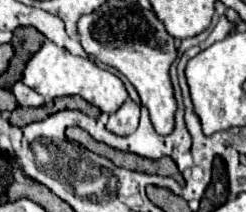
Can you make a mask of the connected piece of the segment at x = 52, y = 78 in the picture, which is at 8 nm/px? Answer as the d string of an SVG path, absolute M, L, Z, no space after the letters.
M49 39L41 45L41 49L29 59L25 71L23 71L23 79L21 79L27 87L35 89L39 95L43 95L45 99L53 99L53 97L67 97L67 95L79 95L83 97L87 103L99 107L103 113L115 113L123 101L127 99L127 91L121 83L121 79L117 75L113 75L107 69L97 67L91 59L87 57L77 57L71 55L67 49L57 47L55 43L51 43Z

